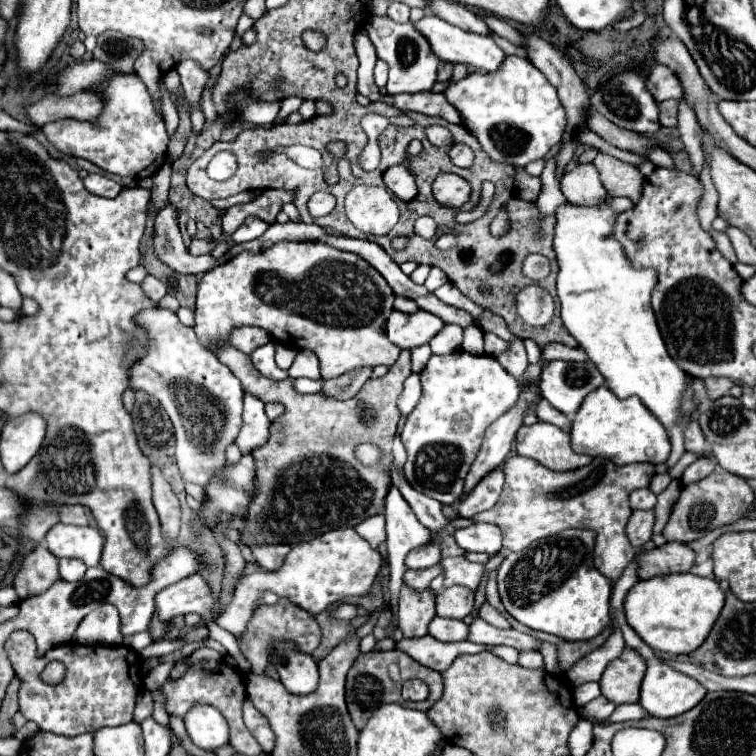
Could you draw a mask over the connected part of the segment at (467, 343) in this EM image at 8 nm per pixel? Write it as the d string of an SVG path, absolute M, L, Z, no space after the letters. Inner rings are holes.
M471 325L465 329L465 339L463 339L463 351L483 355L483 333Z

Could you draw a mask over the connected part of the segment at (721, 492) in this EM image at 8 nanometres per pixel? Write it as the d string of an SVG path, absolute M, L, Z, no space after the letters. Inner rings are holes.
M715 471L713 475L701 479L701 483L683 487L663 533L665 533L667 541L679 541L679 543L689 543L689 541L701 539L711 529L729 525L729 523L741 519L745 515L745 511L751 509L753 499L755 499L755 495L753 495L753 491L749 491L749 483L745 479L725 473L725 471Z

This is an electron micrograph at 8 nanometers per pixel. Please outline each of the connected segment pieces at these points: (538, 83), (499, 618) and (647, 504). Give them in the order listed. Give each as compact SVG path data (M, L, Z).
M507 57L505 67L501 67L501 71L493 75L489 73L467 75L465 79L451 83L443 93L449 99L449 103L461 113L465 125L471 129L471 133L475 133L481 147L489 153L493 161L499 163L525 167L527 163L545 157L551 151L551 147L559 143L561 131L565 129L565 111L559 103L557 89L547 81L547 77L537 67L533 67L527 59L521 57Z
M483 603L483 607L479 609L479 617L485 619L487 623L491 623L493 627L499 627L499 629L509 629L511 627L509 621L499 611L495 611L489 603Z
M649 487L635 489L631 493L631 509L653 509L655 501L657 501L657 497Z

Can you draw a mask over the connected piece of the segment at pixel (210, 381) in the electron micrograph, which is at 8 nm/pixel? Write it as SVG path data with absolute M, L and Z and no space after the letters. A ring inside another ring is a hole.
M147 309L137 315L137 323L149 333L149 347L145 357L131 369L131 389L143 389L153 395L175 427L177 437L177 465L185 483L195 483L205 487L223 467L225 467L225 449L237 439L243 425L243 389L239 379L225 367L211 351L199 345L193 327L185 327L179 317L169 309Z

